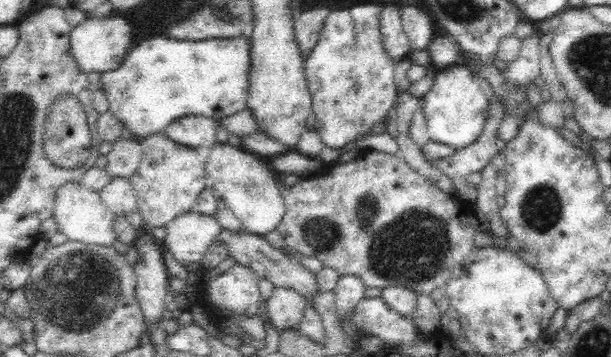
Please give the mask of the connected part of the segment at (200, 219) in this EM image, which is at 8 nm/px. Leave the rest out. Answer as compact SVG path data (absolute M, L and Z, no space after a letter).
M192 211L177 216L165 228L163 247L184 267L201 263L207 247L214 243L215 237L222 231L215 217Z

